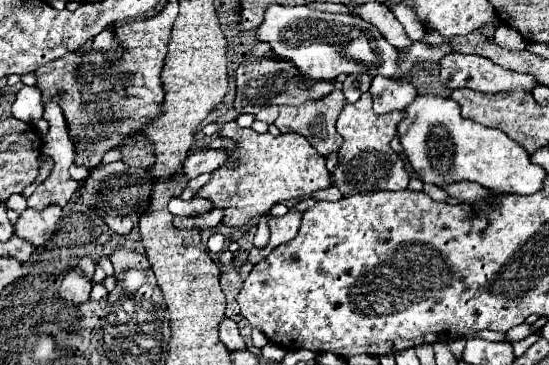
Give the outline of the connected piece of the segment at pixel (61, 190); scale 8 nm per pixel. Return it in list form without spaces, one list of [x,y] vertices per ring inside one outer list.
[[[55,162],[53,166],[53,172],[51,176],[41,182],[35,190],[35,194],[31,198],[27,198],[27,204],[29,208],[35,208],[35,210],[43,210],[45,206],[49,204],[57,204],[57,206],[65,206],[71,196],[77,192],[79,188],[79,182],[75,182],[69,172],[67,172],[69,164],[63,164],[63,162]]]

